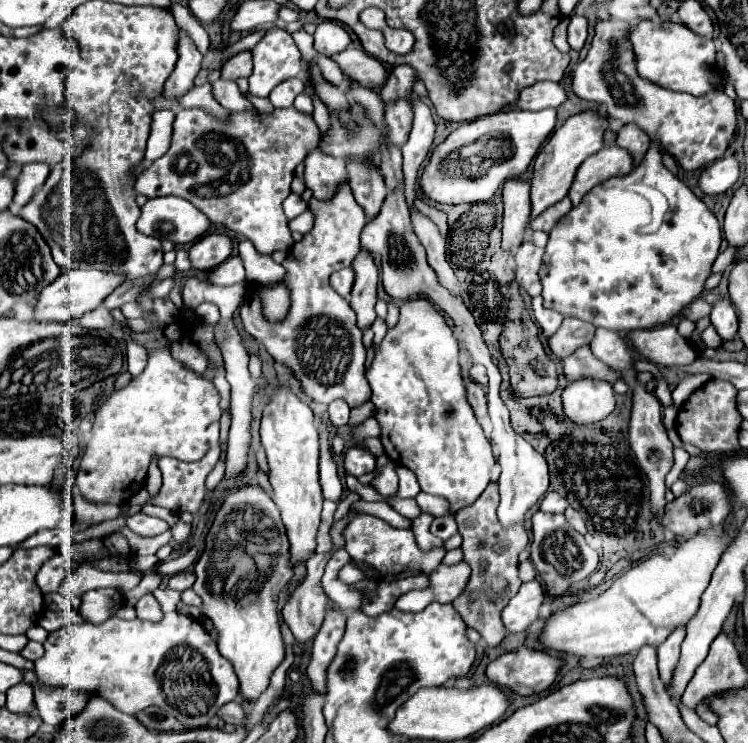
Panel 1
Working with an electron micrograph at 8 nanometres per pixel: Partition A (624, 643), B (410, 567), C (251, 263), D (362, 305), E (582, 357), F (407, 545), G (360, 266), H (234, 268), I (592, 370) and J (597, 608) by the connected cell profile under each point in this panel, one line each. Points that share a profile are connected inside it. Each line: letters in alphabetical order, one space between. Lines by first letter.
A J
B F
C
D G
E I
H

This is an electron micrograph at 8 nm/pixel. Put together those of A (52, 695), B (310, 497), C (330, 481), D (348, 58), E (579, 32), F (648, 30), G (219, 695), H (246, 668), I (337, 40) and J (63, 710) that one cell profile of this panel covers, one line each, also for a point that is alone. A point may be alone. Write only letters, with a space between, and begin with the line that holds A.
A J
B
C
D
E
F
G
H
I

